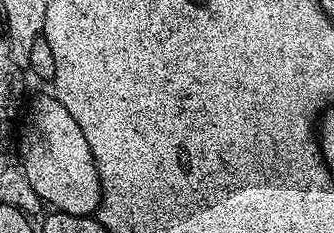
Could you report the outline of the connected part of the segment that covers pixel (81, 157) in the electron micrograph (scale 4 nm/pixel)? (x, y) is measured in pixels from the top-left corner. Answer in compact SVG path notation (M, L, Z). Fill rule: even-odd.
M47 92L42 94L39 98L34 98L30 102L30 107L25 107L24 118L26 114L26 123L21 123L20 134L22 130L22 161L20 161L20 167L23 173L26 174L28 181L32 184L32 188L36 190L36 196L38 196L47 207L53 208L60 213L71 213L72 216L84 217L86 215L93 215L95 211L102 205L102 185L100 184L100 176L98 175L98 169L94 163L94 157L92 152L88 148L88 140L84 140L84 132L80 132L80 124L76 124L76 120L72 120L72 116L68 112L68 108L64 108L64 104L60 104L60 100L53 93Z

